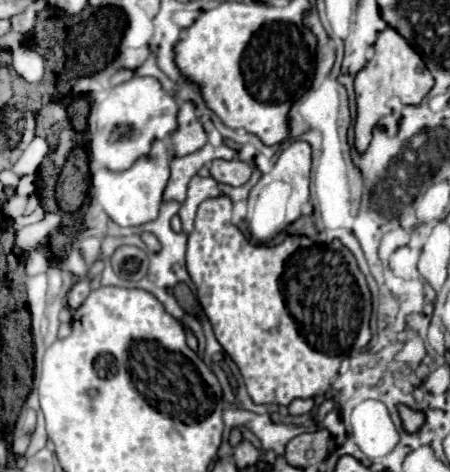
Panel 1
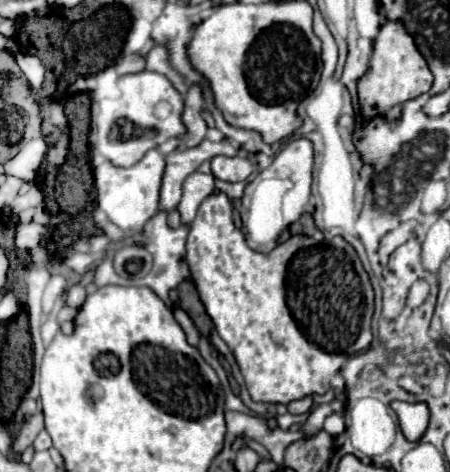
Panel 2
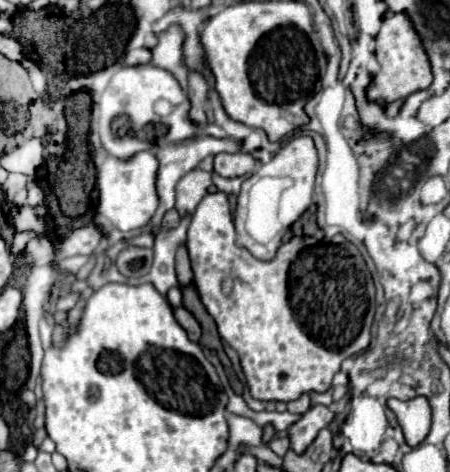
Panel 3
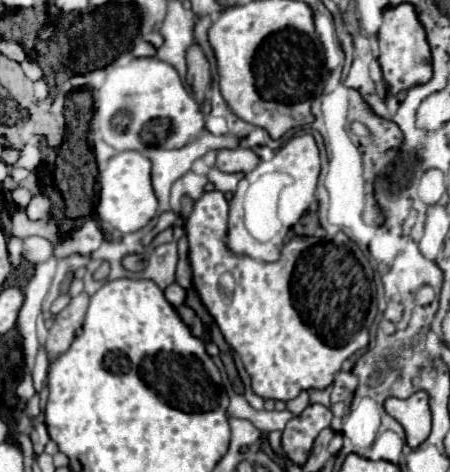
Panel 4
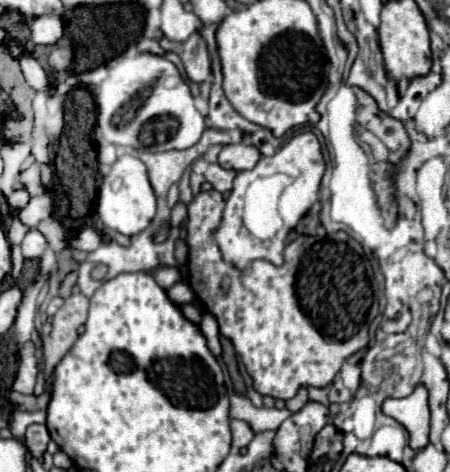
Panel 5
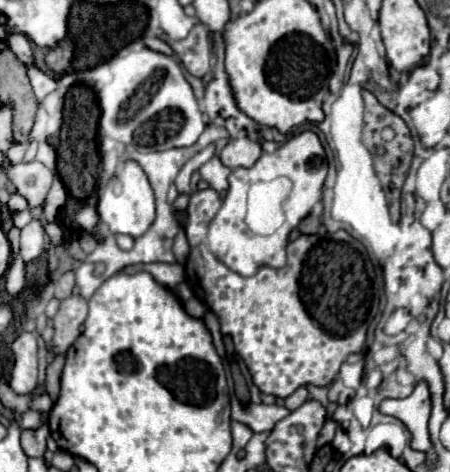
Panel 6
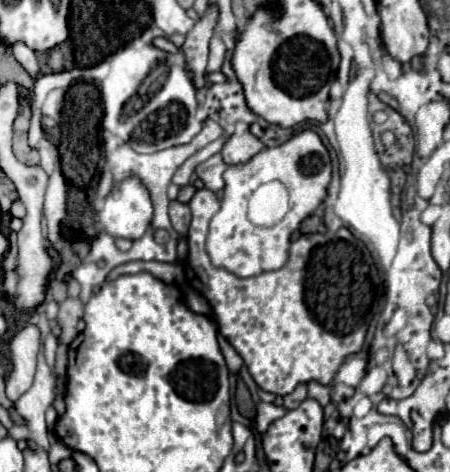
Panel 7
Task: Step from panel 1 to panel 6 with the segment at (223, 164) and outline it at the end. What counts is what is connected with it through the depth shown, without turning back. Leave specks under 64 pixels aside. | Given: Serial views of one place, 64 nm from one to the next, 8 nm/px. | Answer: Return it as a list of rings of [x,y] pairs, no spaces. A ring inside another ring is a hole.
[[[232,138],[220,152],[222,164],[228,168],[240,168],[240,166],[252,166],[262,156],[262,148],[256,140],[250,138]]]

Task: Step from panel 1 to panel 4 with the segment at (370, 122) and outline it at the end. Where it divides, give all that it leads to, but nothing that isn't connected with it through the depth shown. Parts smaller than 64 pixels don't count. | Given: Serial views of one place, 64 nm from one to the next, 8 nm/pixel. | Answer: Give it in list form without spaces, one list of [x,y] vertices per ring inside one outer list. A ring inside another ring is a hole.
[[[404,2],[398,6],[388,6],[384,10],[382,26],[378,30],[378,44],[380,44],[380,66],[390,94],[398,94],[408,90],[416,84],[424,84],[432,78],[432,56],[430,46],[426,40],[426,32],[418,14],[412,4]]]

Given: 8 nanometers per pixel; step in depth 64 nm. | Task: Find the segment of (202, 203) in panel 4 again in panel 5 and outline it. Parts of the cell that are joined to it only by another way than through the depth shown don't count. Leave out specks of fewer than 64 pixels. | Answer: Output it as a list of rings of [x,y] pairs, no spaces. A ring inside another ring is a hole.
[[[216,190],[200,192],[200,194],[196,194],[196,196],[192,198],[192,202],[188,204],[188,218],[186,218],[186,232],[188,232],[188,236],[186,236],[186,242],[188,242],[188,248],[190,248],[190,252],[188,252],[188,284],[190,284],[190,288],[192,288],[194,294],[206,304],[206,308],[216,316],[216,320],[218,320],[218,324],[220,324],[220,334],[224,334],[226,338],[232,340],[236,352],[242,356],[242,362],[244,362],[248,374],[250,374],[252,380],[254,380],[254,388],[256,388],[262,396],[272,396],[272,398],[288,400],[288,398],[296,396],[298,388],[302,388],[302,386],[318,386],[318,388],[328,386],[328,384],[334,380],[334,376],[340,372],[340,366],[344,364],[344,360],[346,360],[348,356],[352,356],[354,352],[358,352],[358,350],[362,350],[362,348],[368,346],[368,324],[370,324],[372,318],[378,314],[376,282],[374,282],[372,266],[370,266],[368,258],[364,256],[362,246],[360,246],[354,238],[350,238],[350,240],[346,240],[346,242],[334,242],[332,238],[298,236],[298,238],[296,238],[294,242],[290,242],[290,244],[286,246],[286,250],[284,250],[284,258],[286,258],[284,266],[278,268],[278,266],[274,266],[274,264],[270,264],[270,262],[256,260],[256,262],[252,262],[252,268],[250,268],[248,272],[242,272],[242,270],[234,268],[232,264],[226,264],[226,262],[222,260],[222,256],[220,256],[218,246],[208,240],[210,234],[214,232],[214,228],[220,226],[222,210],[224,210],[224,198],[222,198],[222,194],[216,192]],[[224,278],[230,278],[230,286],[228,286],[228,288],[222,288]]]

